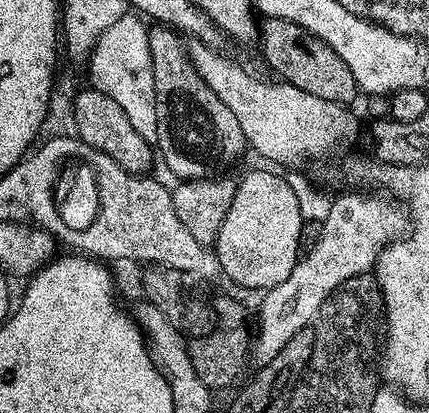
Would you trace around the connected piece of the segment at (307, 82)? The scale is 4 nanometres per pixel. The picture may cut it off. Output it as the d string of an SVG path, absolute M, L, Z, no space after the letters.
M264 17L258 29L259 45L261 51L264 52L265 63L276 72L273 74L287 85L293 85L302 91L310 91L310 95L318 95L318 99L326 99L335 105L351 106L352 100L358 97L356 80L354 75L350 75L346 63L342 63L342 59L338 59L338 55L326 43L322 43L316 37L311 37L305 29L298 27L298 23L290 23L286 19Z

